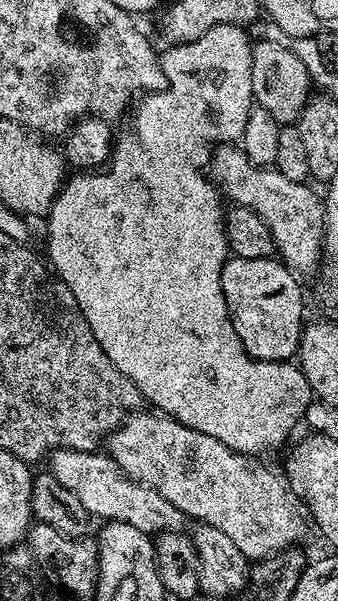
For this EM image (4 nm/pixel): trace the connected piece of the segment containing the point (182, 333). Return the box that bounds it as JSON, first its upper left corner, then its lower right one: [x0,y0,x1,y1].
[46,23,312,456]

